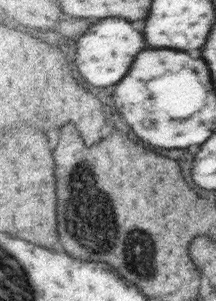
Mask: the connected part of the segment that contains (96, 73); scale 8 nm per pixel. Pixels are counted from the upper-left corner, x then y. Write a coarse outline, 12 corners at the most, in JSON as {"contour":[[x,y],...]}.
{"contour":[[104,19],[80,41],[78,74],[96,87],[118,85],[142,51],[144,33]]}

